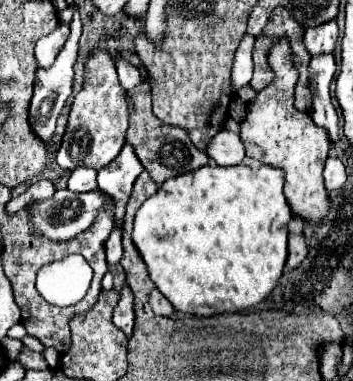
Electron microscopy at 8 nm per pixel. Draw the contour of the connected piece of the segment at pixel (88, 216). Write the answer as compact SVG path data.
M57 189L51 199L33 201L29 205L29 211L31 211L31 219L33 219L37 233L41 233L53 241L67 241L67 239L73 239L75 235L79 235L81 231L89 229L95 223L95 219L99 217L99 213L109 207L115 209L117 201L113 197L101 193L99 189L89 191L89 193L73 193L69 189Z

